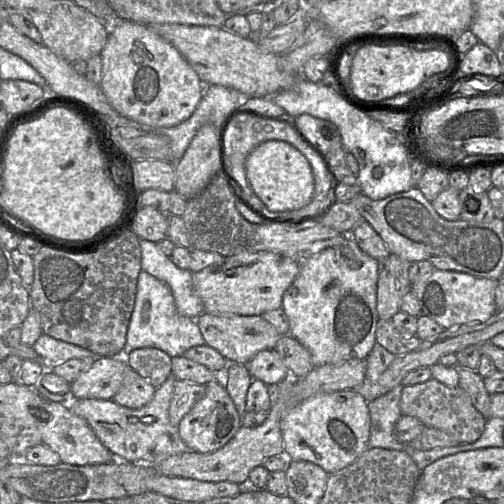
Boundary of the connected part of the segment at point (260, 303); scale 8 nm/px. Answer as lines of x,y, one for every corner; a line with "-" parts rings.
242,251
226,257
222,264
205,267
193,273
193,286
200,297
204,313
214,315
262,315
266,311
281,307
282,297
300,270
300,262
290,257
268,251

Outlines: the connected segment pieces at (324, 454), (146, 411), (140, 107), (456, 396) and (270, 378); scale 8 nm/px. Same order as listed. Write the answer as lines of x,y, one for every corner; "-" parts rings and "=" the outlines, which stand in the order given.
355,390
321,393
303,400
281,419
283,450
293,461
309,461
328,474
353,463
367,448
370,434
368,402
=
170,376
155,389
153,399
139,409
130,409
110,400
70,399
69,409
87,421
101,443
117,460
157,465
166,458
187,451
178,429
169,419
169,406
176,378
=
130,20
114,21
100,55
100,88
109,104
120,115
143,125
171,127
187,120
205,92
205,83
187,60
148,25
=
432,377
422,383
403,386
399,407
403,415
417,418
425,427
446,432
459,445
475,442
481,436
487,420
475,409
470,397
459,385
449,387
=
274,349
259,351
245,365
253,379
276,384
290,373

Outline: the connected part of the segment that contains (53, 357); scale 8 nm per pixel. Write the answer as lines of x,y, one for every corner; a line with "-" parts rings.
43,333
32,345
32,348
47,368
69,359
94,360
97,358
96,354
85,348
57,340

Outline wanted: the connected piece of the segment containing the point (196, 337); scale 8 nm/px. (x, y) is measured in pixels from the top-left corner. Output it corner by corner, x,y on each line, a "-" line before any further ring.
141,270
137,278
134,308
129,322
122,358
135,349
153,347
166,352
171,358
193,346
204,345
205,340
195,321
180,314
169,287
148,272

